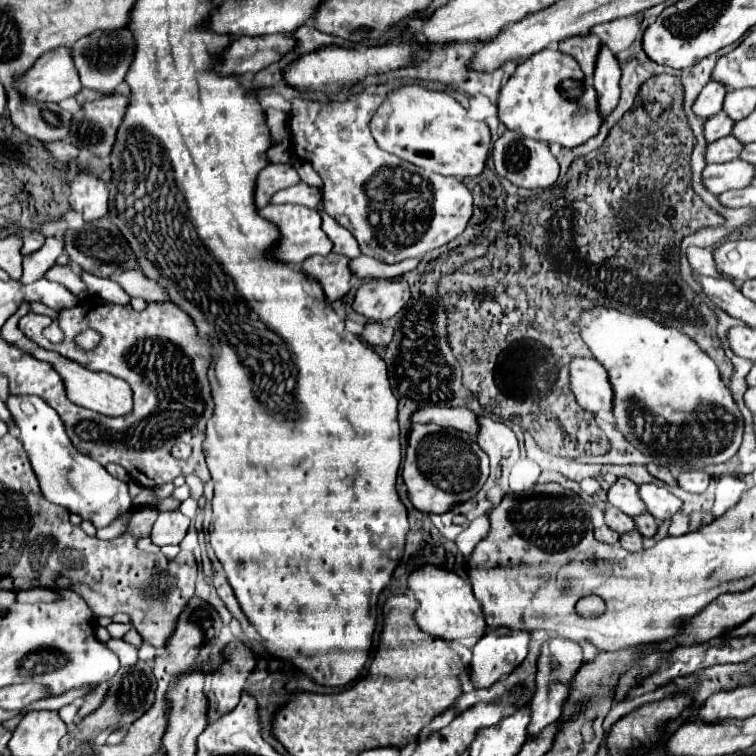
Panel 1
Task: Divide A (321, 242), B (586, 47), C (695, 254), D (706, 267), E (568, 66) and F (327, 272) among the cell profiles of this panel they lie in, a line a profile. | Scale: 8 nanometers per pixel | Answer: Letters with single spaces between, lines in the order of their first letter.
A
B
C D
E
F

